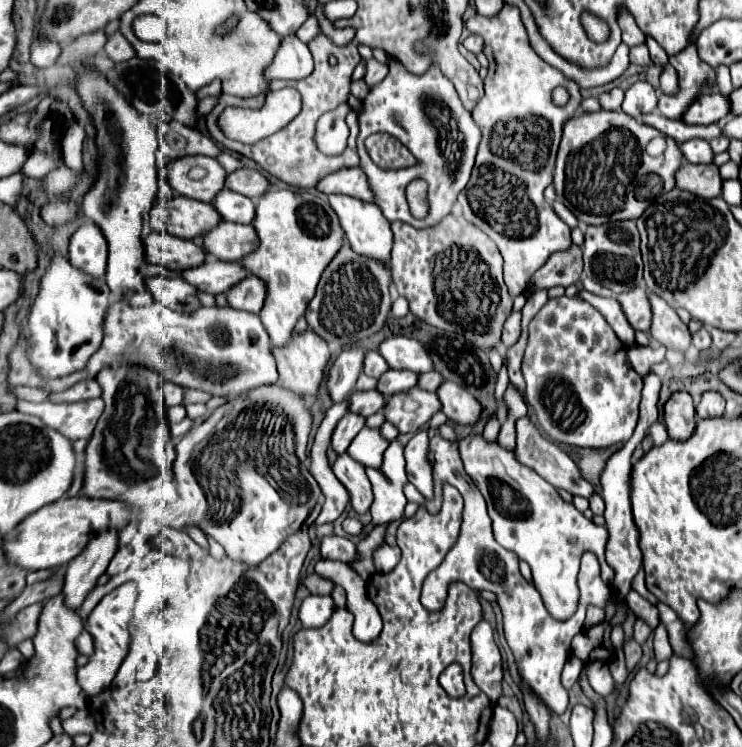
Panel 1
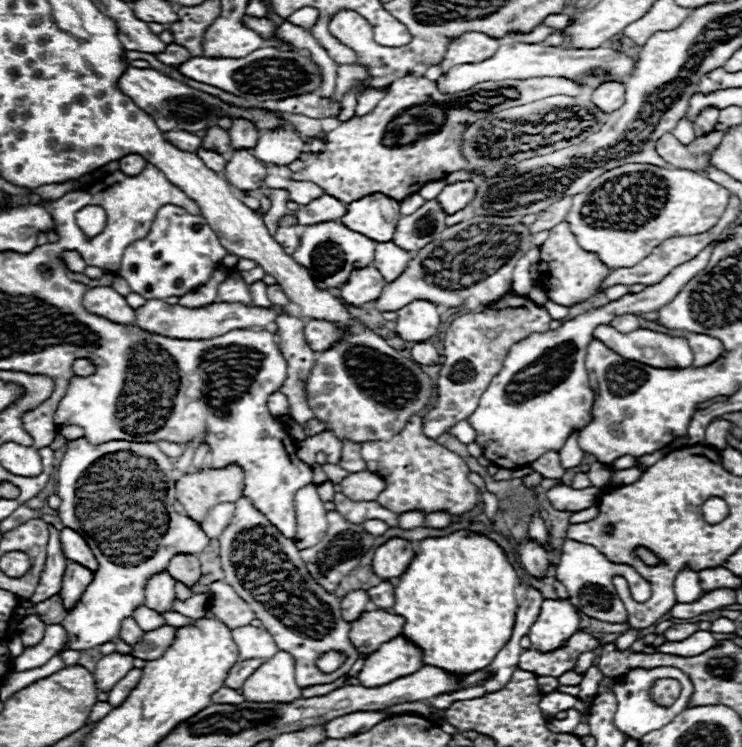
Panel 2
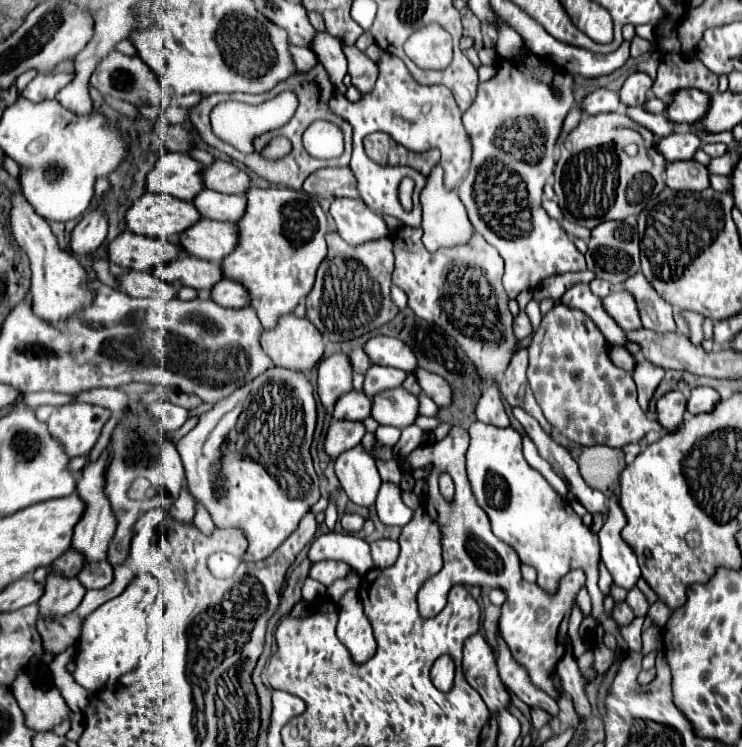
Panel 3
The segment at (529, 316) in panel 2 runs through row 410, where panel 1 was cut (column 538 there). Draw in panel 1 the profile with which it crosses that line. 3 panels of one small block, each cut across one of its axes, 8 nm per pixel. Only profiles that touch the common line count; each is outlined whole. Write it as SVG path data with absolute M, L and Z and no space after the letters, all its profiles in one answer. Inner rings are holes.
M522 416L522 418L516 420L516 434L518 434L518 438L516 438L516 450L514 450L514 452L516 452L518 460L522 460L526 466L534 468L534 470L536 470L542 478L546 478L552 486L564 488L564 490L568 490L572 496L590 498L590 496L594 494L592 484L588 484L588 482L582 478L582 474L580 474L578 466L574 464L574 460L572 460L564 450L560 450L556 444L552 444L552 440L548 440L548 438L532 424L532 420L530 420L528 416Z

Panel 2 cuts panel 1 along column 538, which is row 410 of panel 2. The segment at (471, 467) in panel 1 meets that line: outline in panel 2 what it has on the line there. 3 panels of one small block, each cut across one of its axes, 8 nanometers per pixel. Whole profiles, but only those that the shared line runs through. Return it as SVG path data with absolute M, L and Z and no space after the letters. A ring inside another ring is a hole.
M720 240L710 242L706 250L690 262L678 266L658 286L644 288L640 294L626 294L616 302L564 322L556 330L530 334L526 340L514 344L502 364L502 370L492 378L486 394L482 394L478 410L468 418L476 430L476 444L484 450L484 456L500 468L522 468L550 450L560 450L574 430L582 430L590 424L596 392L590 388L584 360L594 328L602 322L610 324L620 314L644 314L672 302L676 294L706 268L712 250L718 244Z

